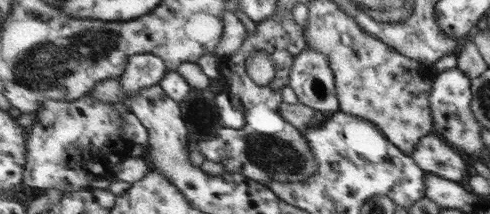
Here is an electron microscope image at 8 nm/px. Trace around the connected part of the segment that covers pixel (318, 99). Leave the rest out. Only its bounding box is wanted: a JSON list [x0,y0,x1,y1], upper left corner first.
[289,47,339,113]

